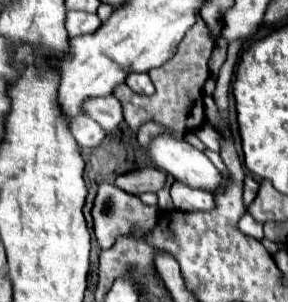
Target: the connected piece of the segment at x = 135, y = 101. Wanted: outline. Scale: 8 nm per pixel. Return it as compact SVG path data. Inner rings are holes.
M199 17L197 23L183 37L177 53L163 67L157 67L157 69L149 71L151 81L153 81L153 85L157 89L151 97L131 93L131 89L127 85L121 85L121 87L117 87L117 91L113 91L113 95L121 101L125 123L129 127L135 125L135 127L131 127L133 133L137 133L137 129L139 129L141 123L145 123L145 121L157 121L157 123L169 127L171 131L175 131L173 137L183 139L185 133L191 133L191 131L199 129L205 123L203 83L209 79L207 61L211 57L213 47L215 47L215 43L211 39L211 33L205 27L203 19Z

